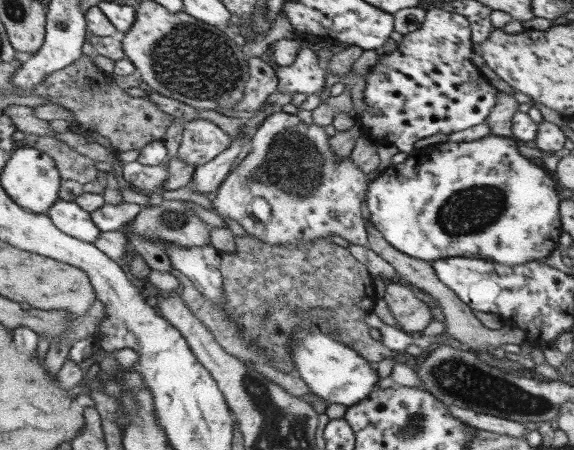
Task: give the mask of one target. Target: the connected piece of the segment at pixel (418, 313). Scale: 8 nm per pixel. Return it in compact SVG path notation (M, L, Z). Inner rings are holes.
M401 283L387 284L385 286L385 294L383 298L387 302L390 312L392 312L394 318L397 320L397 326L404 332L412 335L414 333L421 334L428 324L430 324L430 322L433 320L430 307L416 297L415 290L406 287L406 285L402 285Z

